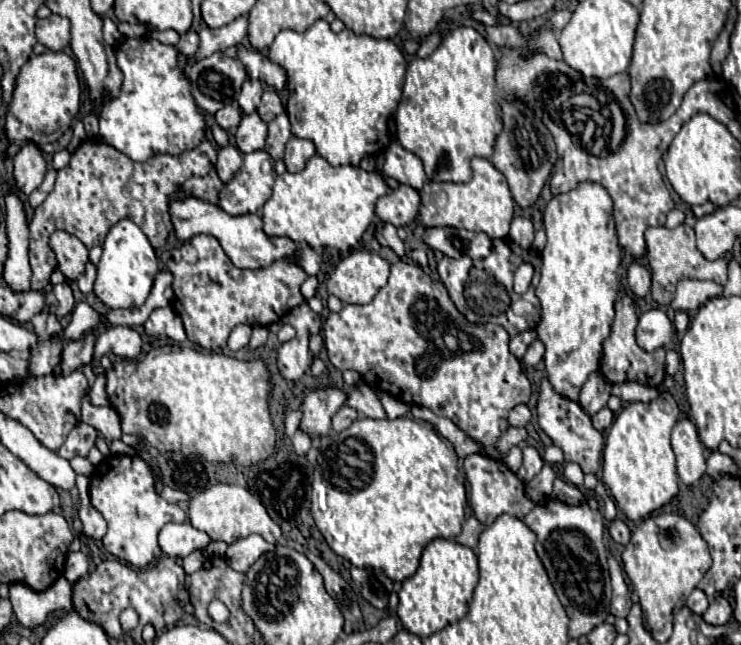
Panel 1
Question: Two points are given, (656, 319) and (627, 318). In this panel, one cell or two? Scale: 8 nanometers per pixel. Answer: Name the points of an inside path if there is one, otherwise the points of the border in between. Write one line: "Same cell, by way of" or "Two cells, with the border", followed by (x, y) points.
Two cells, with the border (639, 314), (639, 323), (636, 329), (636, 337), (638, 338), (639, 346), (642, 346), (643, 350), (646, 350), (647, 352), (667, 348)

